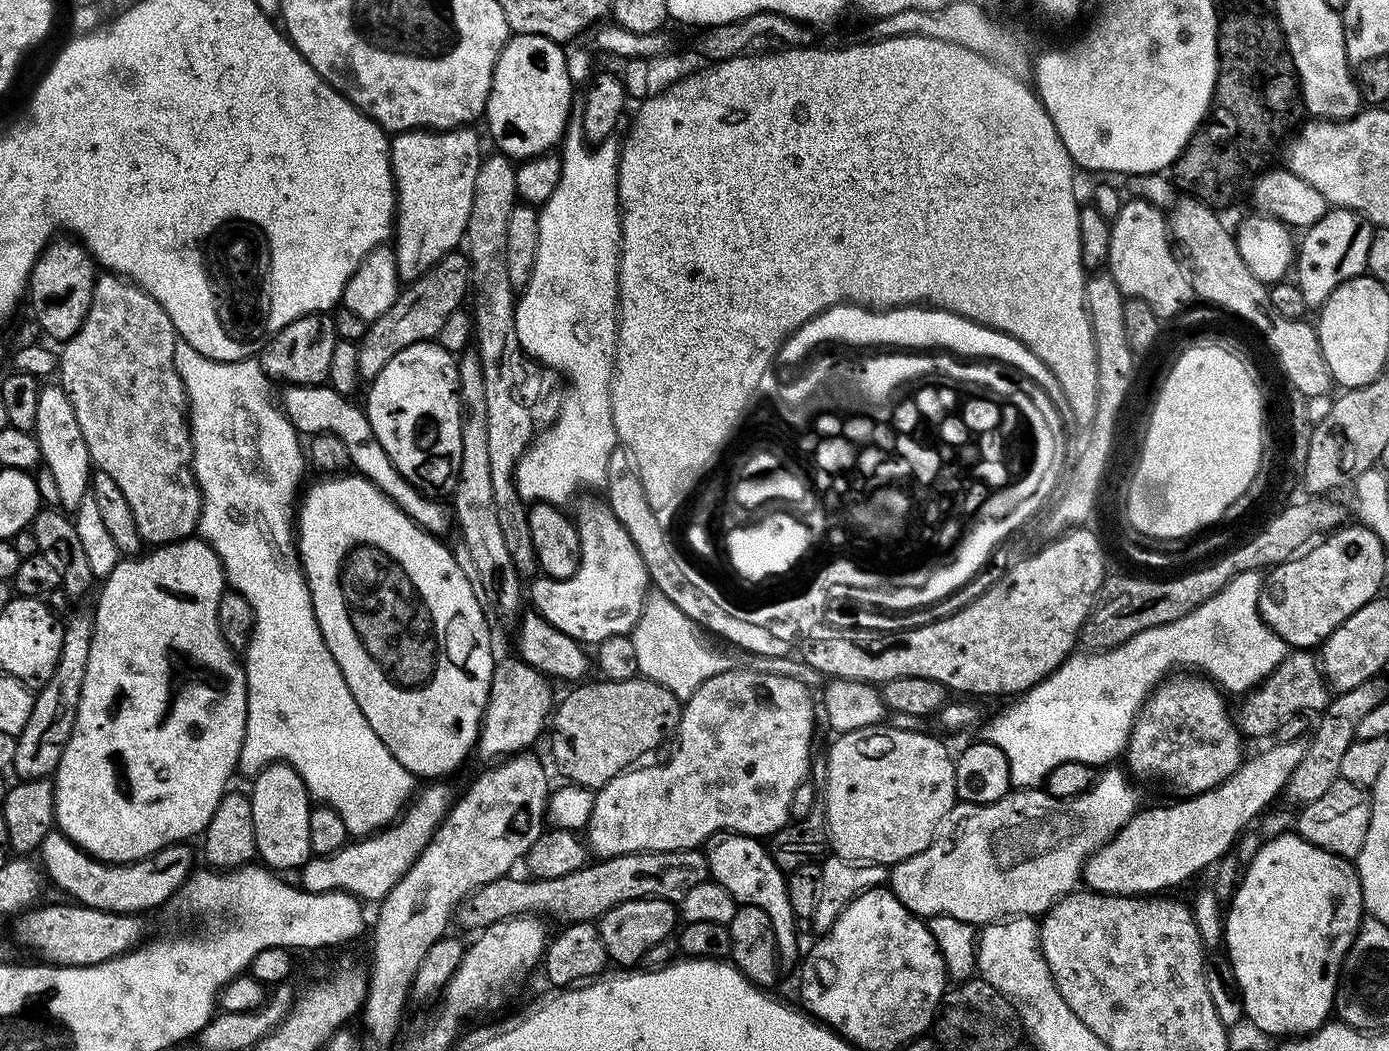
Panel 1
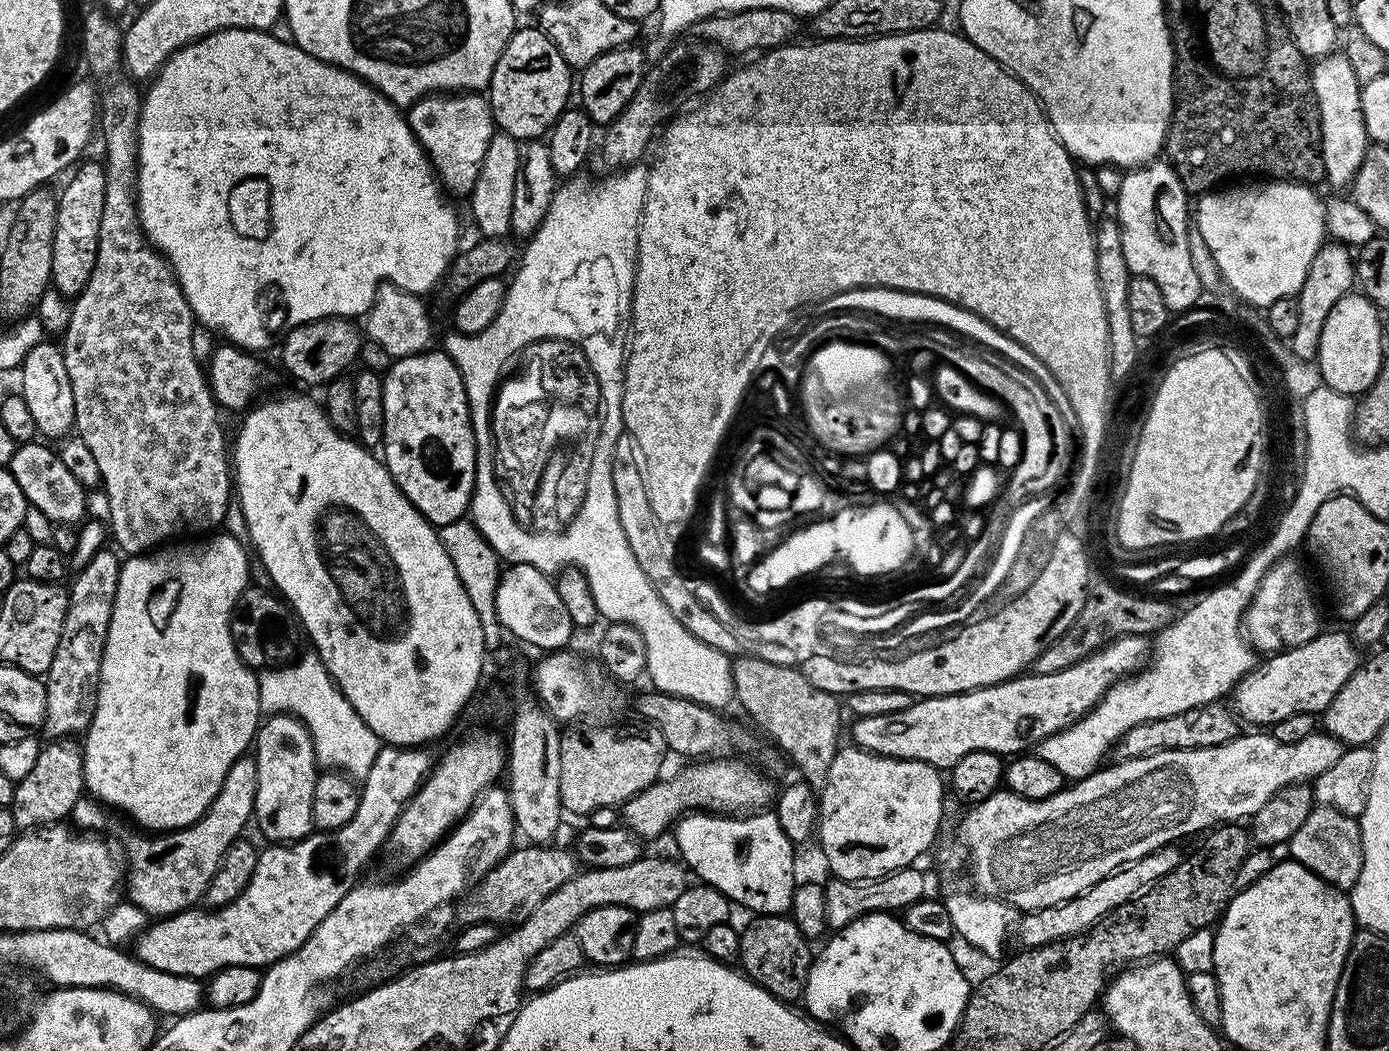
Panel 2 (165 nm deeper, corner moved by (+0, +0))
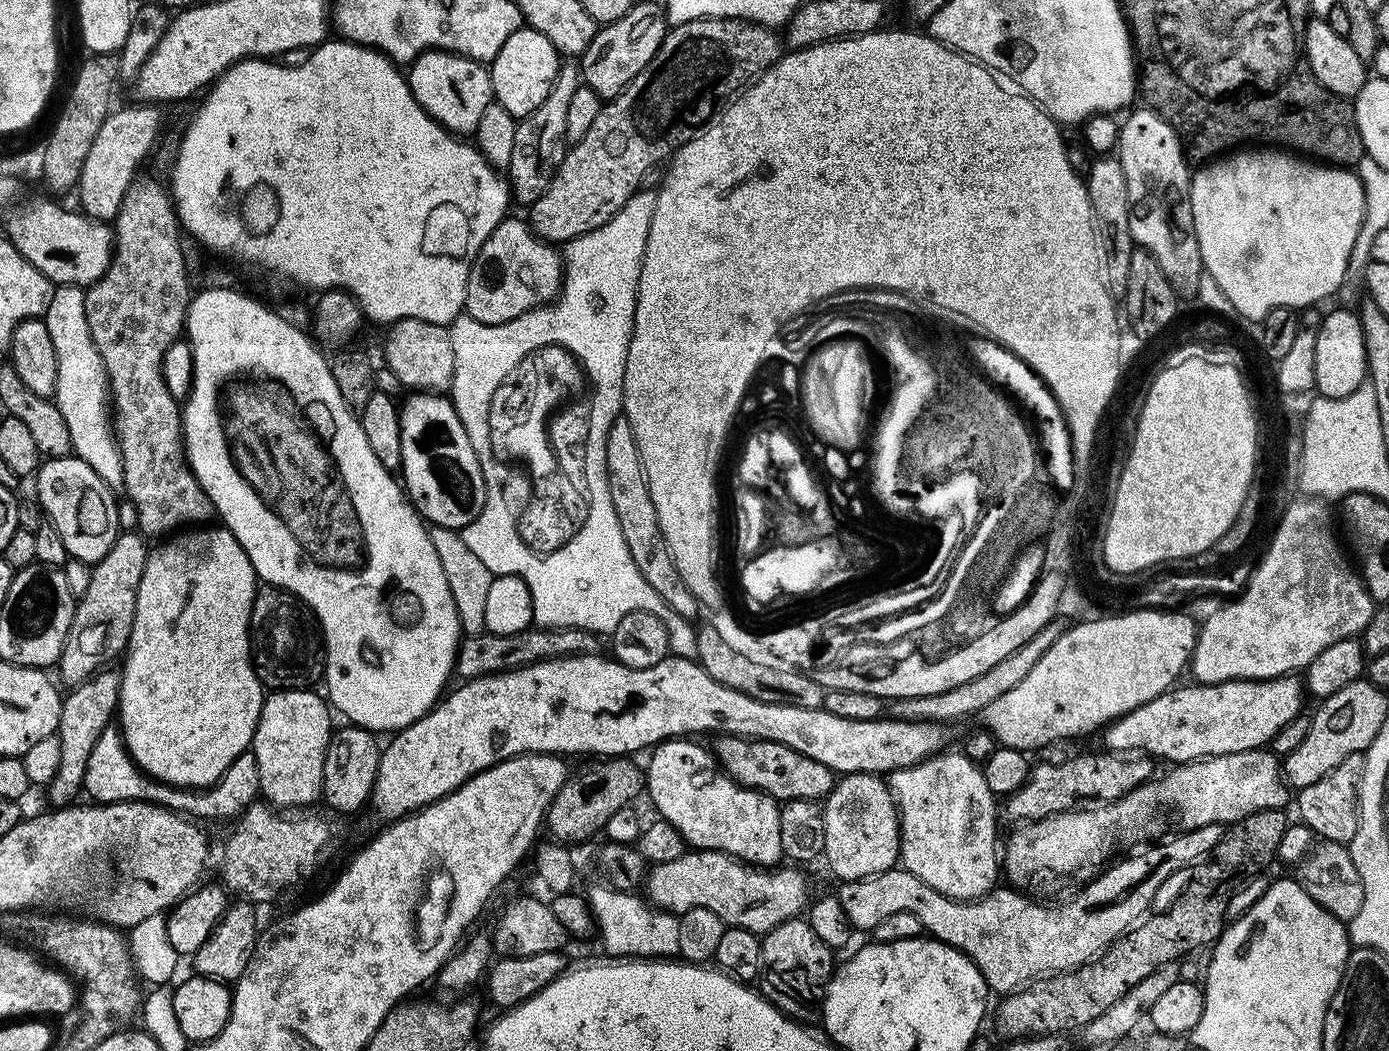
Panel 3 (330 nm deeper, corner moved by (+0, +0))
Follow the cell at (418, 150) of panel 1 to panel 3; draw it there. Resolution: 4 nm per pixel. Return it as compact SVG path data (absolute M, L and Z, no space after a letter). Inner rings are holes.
M423 52L417 60L412 61L406 79L414 98L426 110L426 114L461 138L475 133L486 106L494 100L491 71L481 61L460 56L457 52Z

